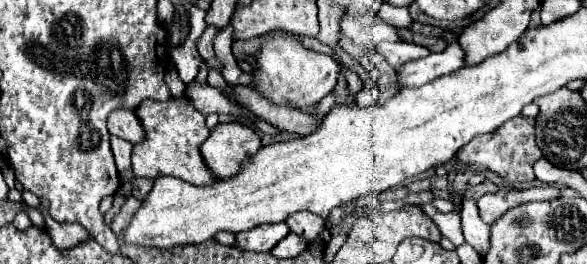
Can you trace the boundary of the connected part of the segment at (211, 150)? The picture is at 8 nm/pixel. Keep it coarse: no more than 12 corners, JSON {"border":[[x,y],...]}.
{"border":[[238,121],[218,123],[202,157],[218,179],[234,177],[260,147]]}

